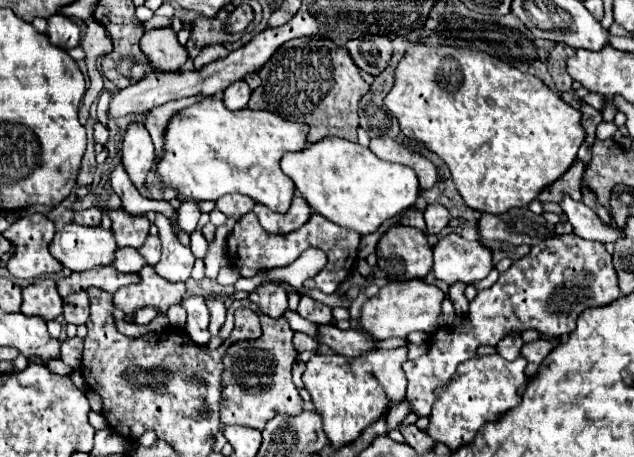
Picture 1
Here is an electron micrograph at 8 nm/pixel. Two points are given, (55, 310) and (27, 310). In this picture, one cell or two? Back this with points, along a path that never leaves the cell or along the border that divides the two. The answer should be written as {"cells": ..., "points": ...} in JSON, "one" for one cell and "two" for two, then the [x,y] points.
{"cells":"one","points":[[41,305]]}

